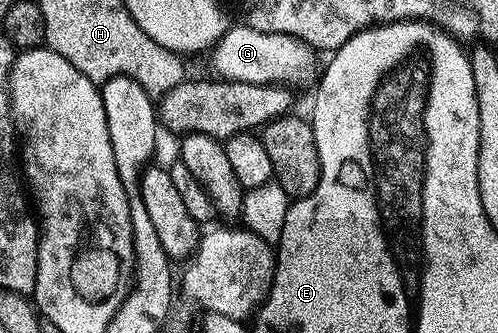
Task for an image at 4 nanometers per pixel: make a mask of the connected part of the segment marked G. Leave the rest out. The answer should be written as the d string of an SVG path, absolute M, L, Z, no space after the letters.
M244 23L230 24L221 40L213 46L211 56L213 65L217 68L216 76L227 81L294 87L293 85L305 85L308 81L316 82L319 77L319 53L313 46L291 35L255 31Z

